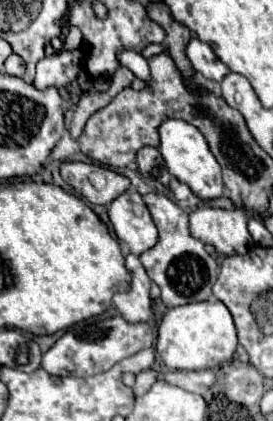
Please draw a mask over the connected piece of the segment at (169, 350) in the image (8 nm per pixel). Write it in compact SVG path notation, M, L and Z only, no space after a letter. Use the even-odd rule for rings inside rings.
M218 299L170 307L158 325L156 353L170 371L174 369L202 371L210 367L220 367L222 363L232 361L236 345L238 345L238 337L236 337L234 319L228 307Z

